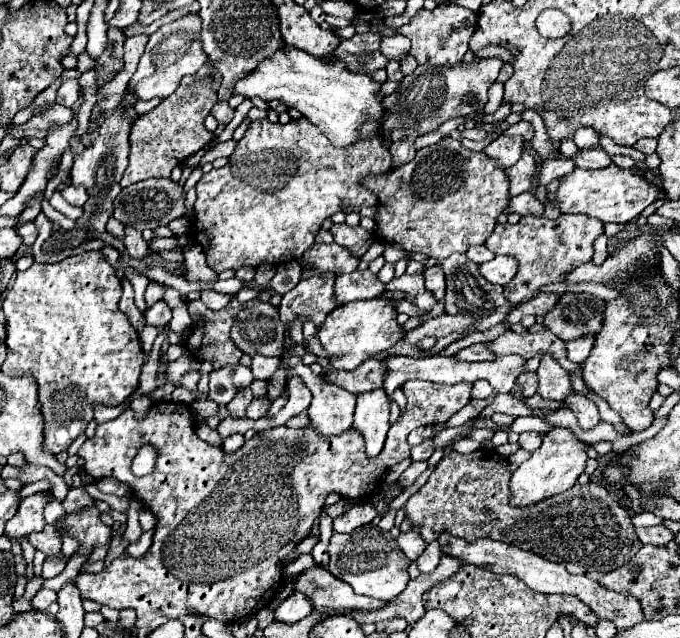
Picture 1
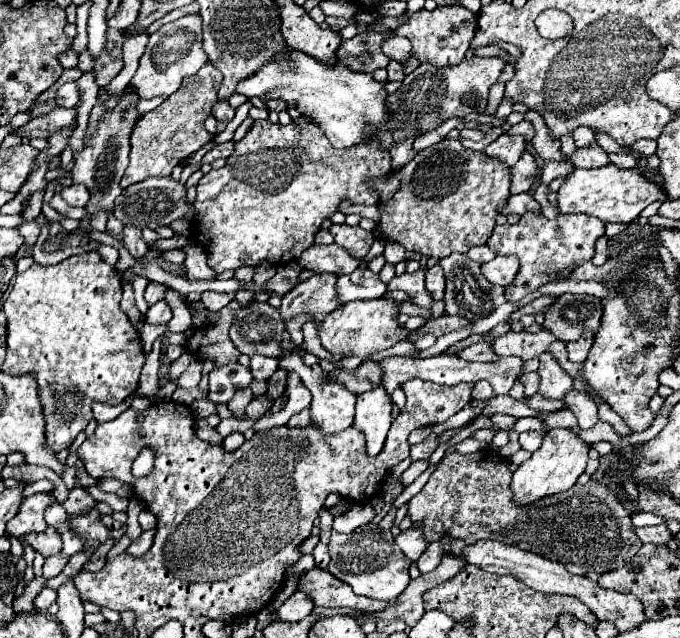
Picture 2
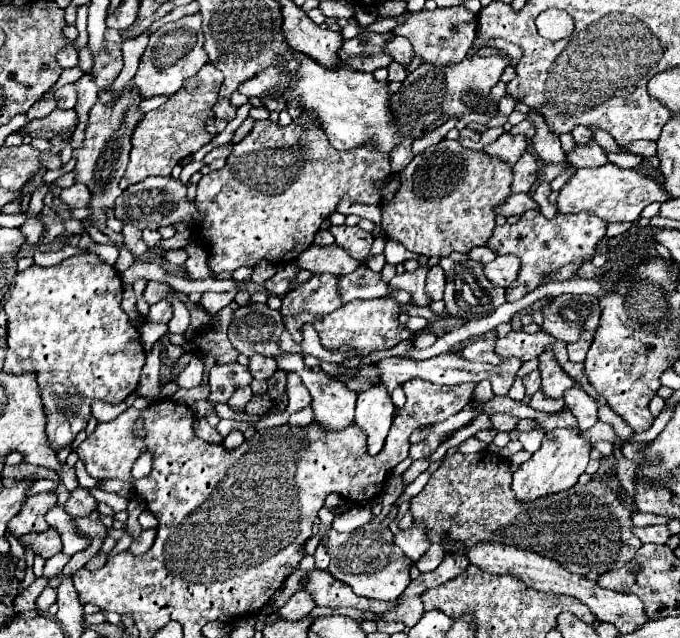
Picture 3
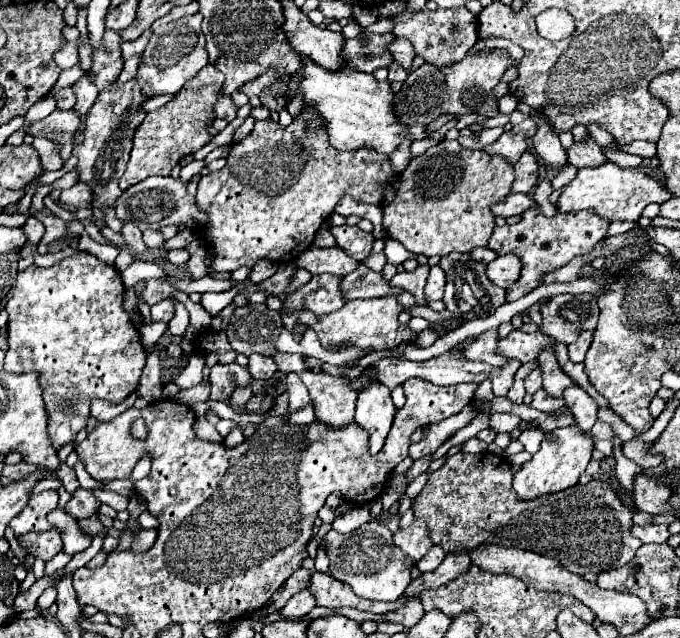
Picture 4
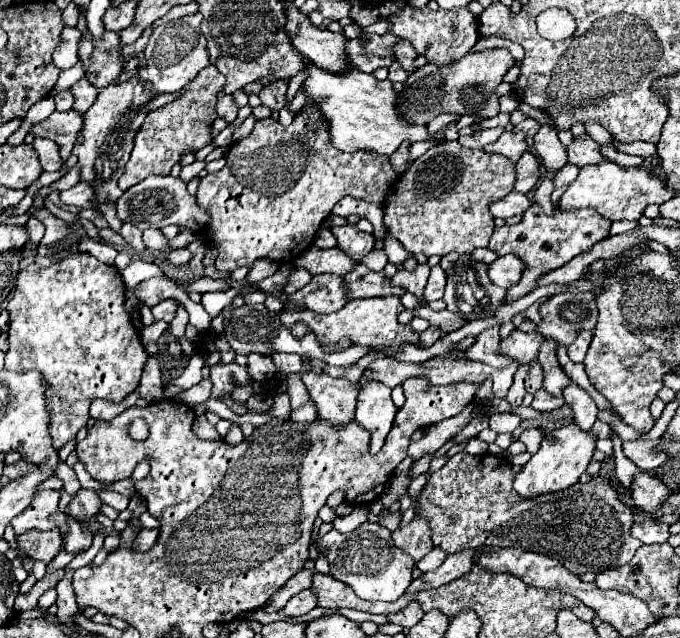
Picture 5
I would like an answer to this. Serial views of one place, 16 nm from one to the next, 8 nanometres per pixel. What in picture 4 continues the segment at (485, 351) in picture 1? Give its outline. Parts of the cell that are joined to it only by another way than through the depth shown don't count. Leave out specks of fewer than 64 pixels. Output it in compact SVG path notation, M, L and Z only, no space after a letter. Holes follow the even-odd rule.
M496 328L488 330L488 332L480 334L476 341L470 344L462 353L470 361L479 361L500 366L504 362L504 358L496 354L496 340L498 340Z

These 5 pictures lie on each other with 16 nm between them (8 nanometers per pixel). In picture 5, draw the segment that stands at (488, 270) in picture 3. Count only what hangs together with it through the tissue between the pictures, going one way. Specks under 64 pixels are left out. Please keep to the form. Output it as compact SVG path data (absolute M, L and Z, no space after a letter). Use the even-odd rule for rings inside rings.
M512 254L498 256L492 264L488 264L488 278L504 290L516 284L516 278L520 278L520 272L522 272L522 260Z

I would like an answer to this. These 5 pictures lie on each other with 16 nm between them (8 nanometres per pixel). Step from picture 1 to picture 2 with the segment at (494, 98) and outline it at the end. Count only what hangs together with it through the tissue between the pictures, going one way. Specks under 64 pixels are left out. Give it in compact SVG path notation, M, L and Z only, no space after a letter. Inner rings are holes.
M495 83L489 90L488 104L485 109L485 114L494 114L504 97L505 83Z

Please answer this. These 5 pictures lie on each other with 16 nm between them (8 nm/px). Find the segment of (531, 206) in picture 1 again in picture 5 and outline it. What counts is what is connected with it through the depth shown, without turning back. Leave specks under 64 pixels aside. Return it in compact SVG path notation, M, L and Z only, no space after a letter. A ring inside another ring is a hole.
M510 192L508 196L504 196L504 200L492 204L490 212L494 218L510 218L514 214L524 214L534 202L526 196L526 194L516 194Z

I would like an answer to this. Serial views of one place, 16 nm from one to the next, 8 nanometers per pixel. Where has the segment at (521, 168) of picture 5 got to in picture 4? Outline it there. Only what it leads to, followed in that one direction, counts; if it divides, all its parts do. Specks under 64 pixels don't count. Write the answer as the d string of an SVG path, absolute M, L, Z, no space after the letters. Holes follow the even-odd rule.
M524 152L522 158L514 164L514 184L512 192L530 192L538 182L538 160L534 154Z

